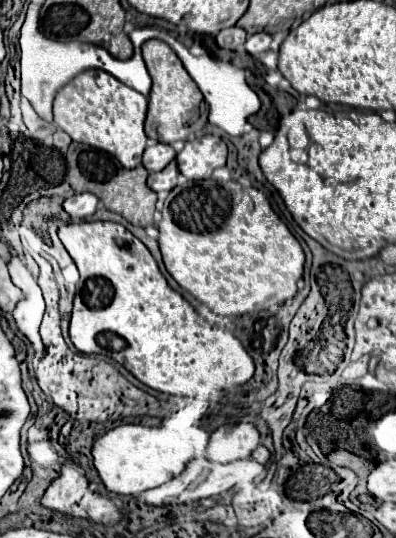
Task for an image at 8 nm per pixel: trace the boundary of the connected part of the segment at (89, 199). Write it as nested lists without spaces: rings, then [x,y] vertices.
[[[82,192],[66,198],[62,206],[74,220],[84,220],[96,212],[96,204],[98,204],[98,198],[94,194]]]

